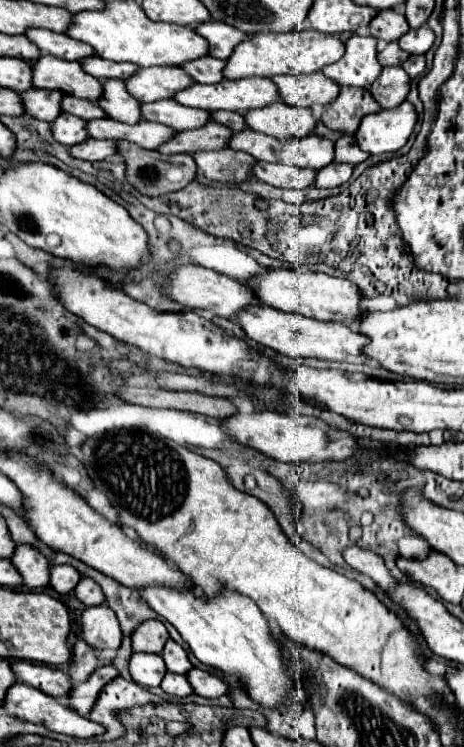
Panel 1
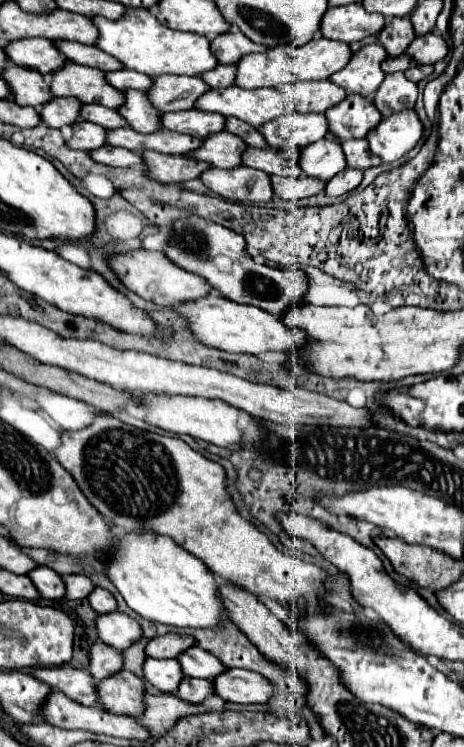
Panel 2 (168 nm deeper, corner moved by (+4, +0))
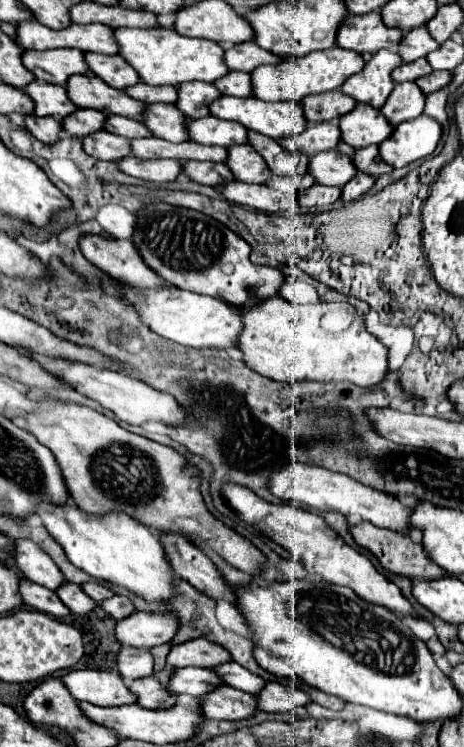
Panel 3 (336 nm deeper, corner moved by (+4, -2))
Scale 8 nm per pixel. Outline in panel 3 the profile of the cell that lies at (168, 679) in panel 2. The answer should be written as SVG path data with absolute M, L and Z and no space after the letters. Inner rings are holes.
M184 667L184 669L176 669L168 689L176 695L180 693L188 693L194 697L204 697L210 691L216 691L224 681L210 669L200 669L200 667Z

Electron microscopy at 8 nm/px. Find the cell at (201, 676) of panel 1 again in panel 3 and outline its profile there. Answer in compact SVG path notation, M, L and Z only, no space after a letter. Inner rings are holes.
M266 683L264 691L258 693L258 703L262 711L268 713L288 713L310 703L310 695L304 689L288 687L282 683Z

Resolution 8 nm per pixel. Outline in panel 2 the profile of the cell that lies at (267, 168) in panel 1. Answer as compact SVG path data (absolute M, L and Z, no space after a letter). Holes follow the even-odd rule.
M270 175L272 181L272 189L276 197L282 197L286 201L300 201L304 197L316 195L324 189L324 181L318 177L308 177L308 175L300 175L296 179L288 179L288 177L278 177L278 175Z

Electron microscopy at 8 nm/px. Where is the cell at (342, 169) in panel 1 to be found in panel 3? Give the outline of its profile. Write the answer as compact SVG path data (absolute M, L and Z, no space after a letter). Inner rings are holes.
M358 171L358 175L346 183L346 187L342 187L342 201L356 201L360 199L366 191L372 189L372 185L376 183L376 179L372 175L362 175Z

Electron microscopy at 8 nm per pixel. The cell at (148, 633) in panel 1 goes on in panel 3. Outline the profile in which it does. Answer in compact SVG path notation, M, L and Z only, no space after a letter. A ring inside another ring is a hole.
M194 639L190 643L174 645L170 655L168 655L168 665L170 667L206 667L214 669L222 663L232 661L230 653L218 645L210 643L208 639Z

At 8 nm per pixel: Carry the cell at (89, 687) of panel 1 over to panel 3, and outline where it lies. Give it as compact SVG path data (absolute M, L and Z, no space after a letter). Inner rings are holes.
M154 675L132 681L130 689L138 695L138 705L146 709L168 709L176 705L176 695L170 693Z

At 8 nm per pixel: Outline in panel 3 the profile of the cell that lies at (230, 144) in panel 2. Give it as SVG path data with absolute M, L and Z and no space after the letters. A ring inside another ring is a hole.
M238 145L230 147L230 159L226 165L234 173L238 181L244 183L268 183L272 173L266 167L266 161L250 147L250 145Z

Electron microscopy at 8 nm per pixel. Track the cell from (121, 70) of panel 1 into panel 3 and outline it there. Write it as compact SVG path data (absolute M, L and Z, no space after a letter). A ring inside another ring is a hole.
M138 83L134 87L128 87L126 93L132 99L138 99L146 105L150 105L150 103L172 103L174 105L178 101L176 87L150 87L146 83Z

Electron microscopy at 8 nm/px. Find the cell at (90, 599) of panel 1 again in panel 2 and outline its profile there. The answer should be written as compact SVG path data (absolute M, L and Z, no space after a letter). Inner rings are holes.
M94 587L86 599L96 613L110 613L116 609L116 599L102 587Z

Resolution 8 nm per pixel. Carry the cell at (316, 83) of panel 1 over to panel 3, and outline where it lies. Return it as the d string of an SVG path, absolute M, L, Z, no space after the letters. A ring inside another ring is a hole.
M338 89L326 95L310 95L310 99L302 101L302 107L306 119L310 119L308 123L322 123L350 113L356 107L356 101Z

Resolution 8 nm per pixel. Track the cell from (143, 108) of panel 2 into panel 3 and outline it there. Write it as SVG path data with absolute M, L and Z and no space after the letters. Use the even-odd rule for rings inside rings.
M152 103L146 109L144 125L150 127L154 137L162 137L170 143L182 143L188 141L188 117L182 115L182 111L176 105L166 103Z

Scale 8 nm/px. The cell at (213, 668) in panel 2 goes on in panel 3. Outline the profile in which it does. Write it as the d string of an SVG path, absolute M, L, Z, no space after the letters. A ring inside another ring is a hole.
M234 661L224 663L222 667L216 667L214 671L218 673L218 677L224 679L224 683L228 683L230 687L236 687L240 691L246 691L250 695L258 695L266 685L266 681L262 677L250 673L248 669L244 669L242 665L238 665Z

